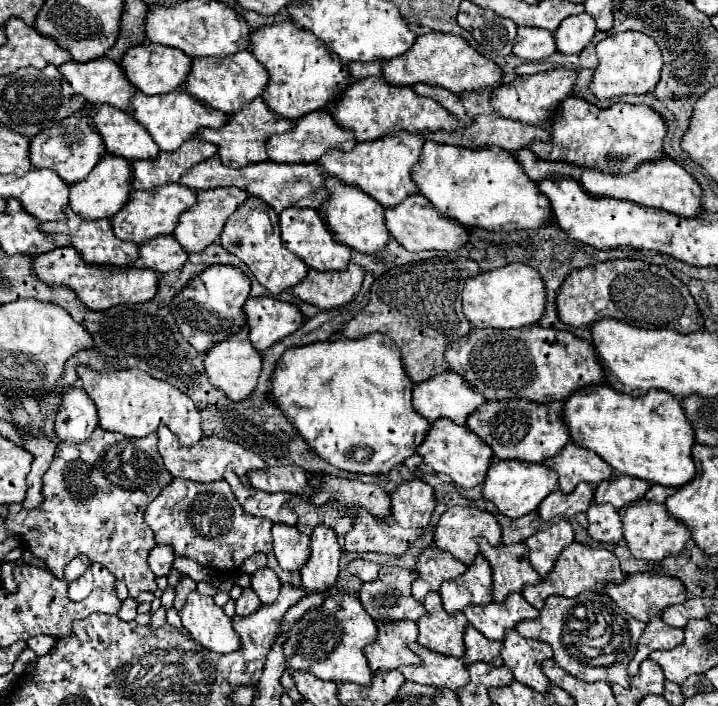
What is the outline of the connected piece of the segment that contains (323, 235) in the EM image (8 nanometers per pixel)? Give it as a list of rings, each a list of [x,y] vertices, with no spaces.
[[[287,208],[281,216],[281,240],[287,250],[297,254],[309,268],[315,270],[343,270],[349,264],[351,250],[345,244],[339,244],[317,210],[311,208]]]

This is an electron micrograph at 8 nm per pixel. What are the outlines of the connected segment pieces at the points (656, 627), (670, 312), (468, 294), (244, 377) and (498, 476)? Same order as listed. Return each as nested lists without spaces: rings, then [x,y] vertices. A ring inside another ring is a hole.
[[[653,616],[649,620],[649,624],[645,626],[645,632],[643,636],[639,638],[639,648],[627,668],[629,676],[637,676],[639,674],[639,664],[643,660],[649,658],[651,652],[655,650],[671,650],[679,644],[683,644],[683,628],[673,628],[673,626],[667,626],[663,624],[663,620],[659,616]]]
[[[619,258],[571,272],[557,292],[559,318],[575,328],[589,328],[601,318],[615,318],[637,328],[671,328],[681,334],[701,330],[699,308],[687,286],[665,266]],[[687,318],[687,324],[683,322]]]
[[[509,264],[491,272],[481,272],[465,282],[463,312],[475,328],[521,328],[537,324],[545,308],[545,284],[539,272],[525,264]]]
[[[243,326],[237,334],[233,334],[229,340],[215,344],[205,354],[205,372],[209,376],[209,382],[223,390],[225,396],[233,402],[239,402],[251,394],[251,390],[257,386],[257,378],[261,372],[261,354],[253,348],[249,342],[249,328]]]
[[[495,460],[483,480],[483,498],[493,502],[503,516],[519,518],[523,514],[537,510],[541,500],[555,488],[557,488],[557,476],[555,472],[551,472],[551,468],[545,468],[543,464],[531,464],[519,460]]]

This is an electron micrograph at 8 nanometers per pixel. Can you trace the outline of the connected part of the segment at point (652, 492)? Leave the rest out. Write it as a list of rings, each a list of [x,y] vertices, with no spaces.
[[[653,484],[653,486],[647,490],[645,498],[647,498],[647,500],[653,500],[653,502],[665,502],[665,500],[667,500],[665,494],[671,496],[675,490],[677,490],[677,488],[665,488],[665,486],[661,486],[661,484]]]

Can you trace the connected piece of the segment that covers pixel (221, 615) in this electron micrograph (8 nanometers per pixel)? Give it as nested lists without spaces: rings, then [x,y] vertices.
[[[191,592],[179,616],[183,620],[183,628],[187,628],[193,640],[207,650],[227,654],[241,648],[241,638],[233,628],[233,618],[229,618],[213,598]]]

